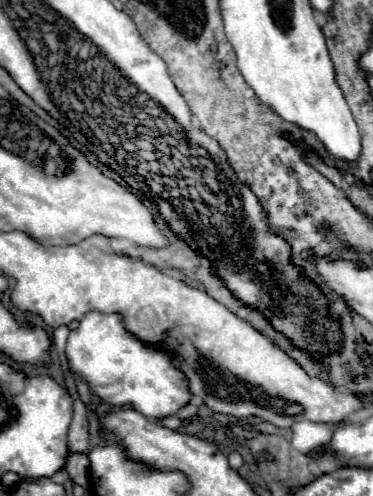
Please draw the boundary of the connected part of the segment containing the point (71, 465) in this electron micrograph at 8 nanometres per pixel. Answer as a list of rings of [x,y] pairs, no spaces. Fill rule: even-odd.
[[[70,454],[66,462],[66,470],[72,480],[88,480],[88,458],[86,454]]]

